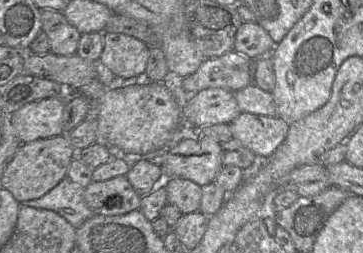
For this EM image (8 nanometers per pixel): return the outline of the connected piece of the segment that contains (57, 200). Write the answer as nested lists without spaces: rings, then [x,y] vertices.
[[[68,177],[41,198],[19,203],[21,206],[55,211],[76,229],[95,215],[84,200],[84,187]]]

